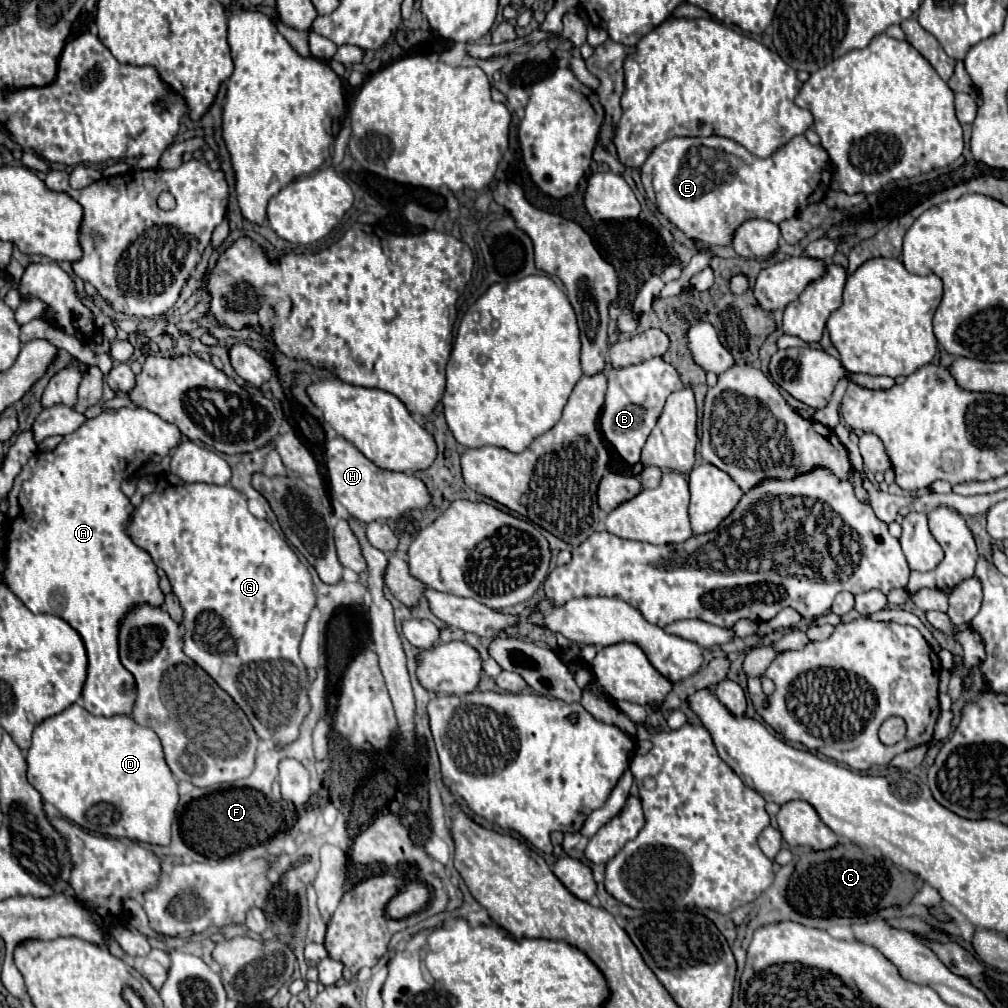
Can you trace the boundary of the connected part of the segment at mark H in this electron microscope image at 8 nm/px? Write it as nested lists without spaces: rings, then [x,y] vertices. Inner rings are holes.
[[[336,437],[326,443],[326,469],[330,495],[338,499],[354,519],[360,519],[364,523],[394,519],[404,515],[408,509],[422,509],[430,503],[426,485],[420,479],[416,479],[414,475],[380,469],[344,437]]]

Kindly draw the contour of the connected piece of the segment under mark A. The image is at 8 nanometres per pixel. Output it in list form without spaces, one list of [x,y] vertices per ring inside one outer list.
[[[124,407],[118,411],[102,411],[98,417],[88,419],[74,433],[66,435],[54,451],[32,455],[6,497],[4,585],[32,613],[56,615],[80,633],[88,655],[88,679],[82,691],[82,707],[92,715],[130,715],[136,701],[136,685],[132,673],[126,671],[118,659],[120,621],[142,603],[152,607],[164,603],[152,557],[126,533],[134,505],[122,493],[120,485],[124,479],[134,477],[152,455],[170,453],[180,439],[182,433],[176,425],[160,419],[148,409]]]

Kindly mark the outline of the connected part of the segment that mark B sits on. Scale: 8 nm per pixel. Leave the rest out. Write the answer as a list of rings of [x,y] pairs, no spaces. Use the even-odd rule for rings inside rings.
[[[660,357],[624,369],[610,369],[606,377],[608,377],[608,391],[600,415],[600,431],[626,463],[636,465],[640,461],[640,451],[646,443],[646,437],[650,435],[662,413],[666,397],[676,389],[682,389],[682,381],[676,369],[670,363],[662,361]]]

